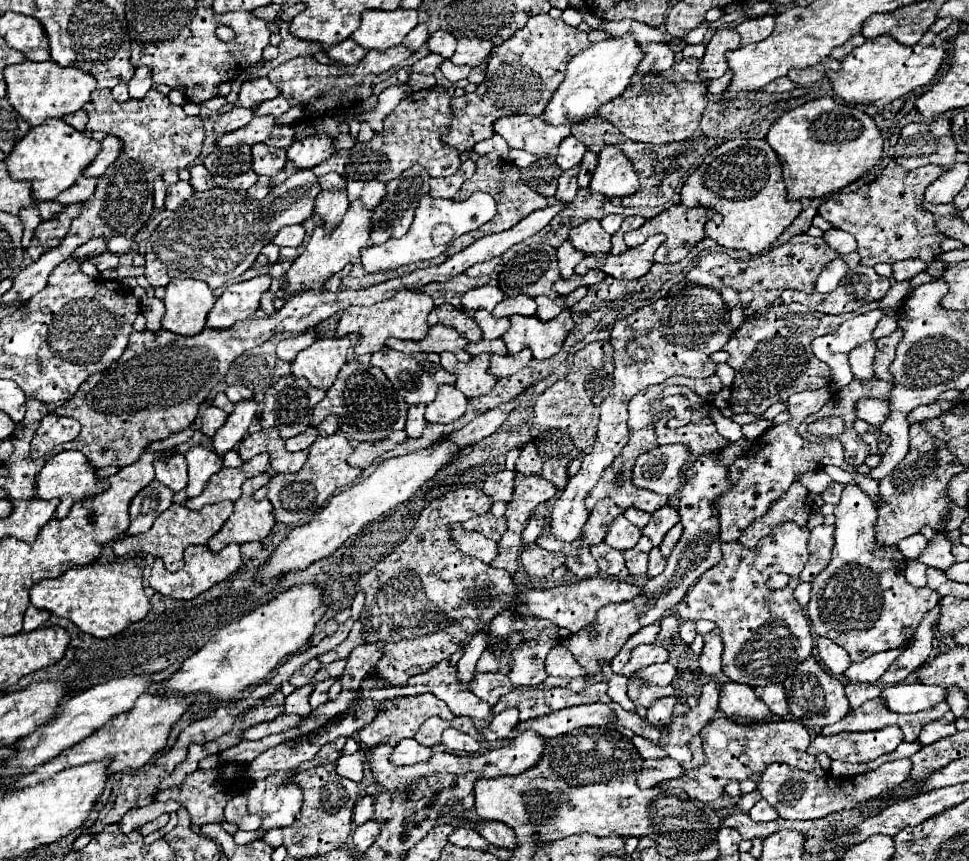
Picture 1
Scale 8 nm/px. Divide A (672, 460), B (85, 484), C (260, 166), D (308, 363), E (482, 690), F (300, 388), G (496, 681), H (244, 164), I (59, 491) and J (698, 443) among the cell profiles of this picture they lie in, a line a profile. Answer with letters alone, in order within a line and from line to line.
A
B I
C
D
E G
F
H
J

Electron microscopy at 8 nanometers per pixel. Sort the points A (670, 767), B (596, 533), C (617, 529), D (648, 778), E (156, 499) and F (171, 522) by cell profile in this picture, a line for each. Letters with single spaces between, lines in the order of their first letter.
A D
B
C
E
F

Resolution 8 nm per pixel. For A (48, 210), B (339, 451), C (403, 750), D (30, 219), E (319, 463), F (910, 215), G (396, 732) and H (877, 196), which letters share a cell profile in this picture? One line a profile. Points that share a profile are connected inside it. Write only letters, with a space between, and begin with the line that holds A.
A
B E
C
D
F H
G

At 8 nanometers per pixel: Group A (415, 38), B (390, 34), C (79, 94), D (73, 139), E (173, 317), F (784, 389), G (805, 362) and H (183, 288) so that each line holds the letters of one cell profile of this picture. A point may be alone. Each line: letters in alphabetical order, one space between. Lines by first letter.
A
B
C
D
E H
F G

